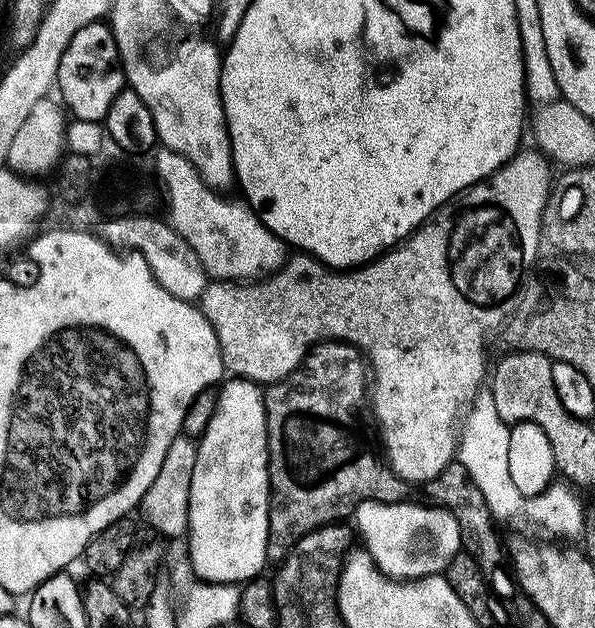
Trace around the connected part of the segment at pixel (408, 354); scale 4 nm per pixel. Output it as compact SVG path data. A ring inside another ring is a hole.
M518 151L504 166L496 168L492 176L480 180L478 184L472 184L464 192L448 200L424 224L419 225L407 239L402 240L397 247L390 248L388 252L381 253L376 260L371 260L368 264L348 270L338 270L322 264L320 260L314 260L308 254L293 254L297 256L290 255L276 272L264 278L254 279L252 282L213 280L206 283L199 307L207 318L207 322L211 322L211 330L215 330L215 338L221 347L221 363L224 371L242 380L251 380L254 384L268 386L296 372L310 348L323 340L344 340L354 344L361 351L362 357L371 369L371 412L375 417L376 427L379 429L384 459L393 469L394 476L398 481L405 483L406 480L409 484L421 484L421 486L428 485L430 480L438 479L449 465L454 463L458 455L459 421L486 383L485 343L488 342L489 335L497 327L498 331L517 311L519 301L522 299L520 298L521 283L528 278L529 271L537 260L537 247L543 244L541 215L545 213L545 204L549 201L551 191L551 176L549 180L551 164L540 151L532 151Z

